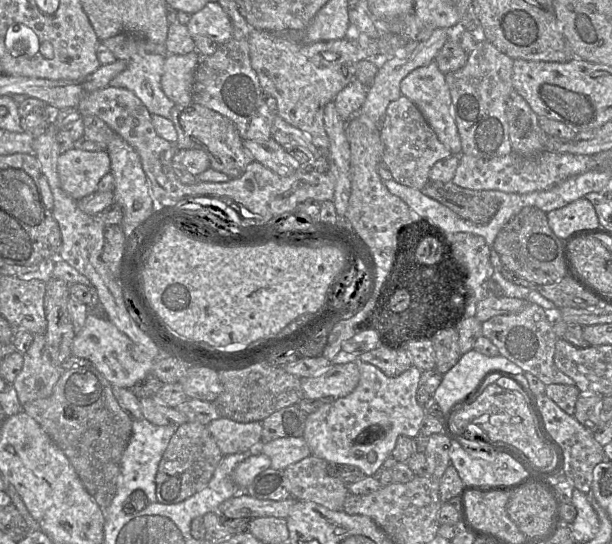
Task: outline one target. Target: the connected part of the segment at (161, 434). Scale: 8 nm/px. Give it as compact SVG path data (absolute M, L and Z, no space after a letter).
M145 418L133 420L132 436L121 459L121 472L115 497L111 503L123 506L125 501L135 490L143 490L149 503L157 502L156 499L156 474L162 456L169 444L172 435L180 425L154 425Z

